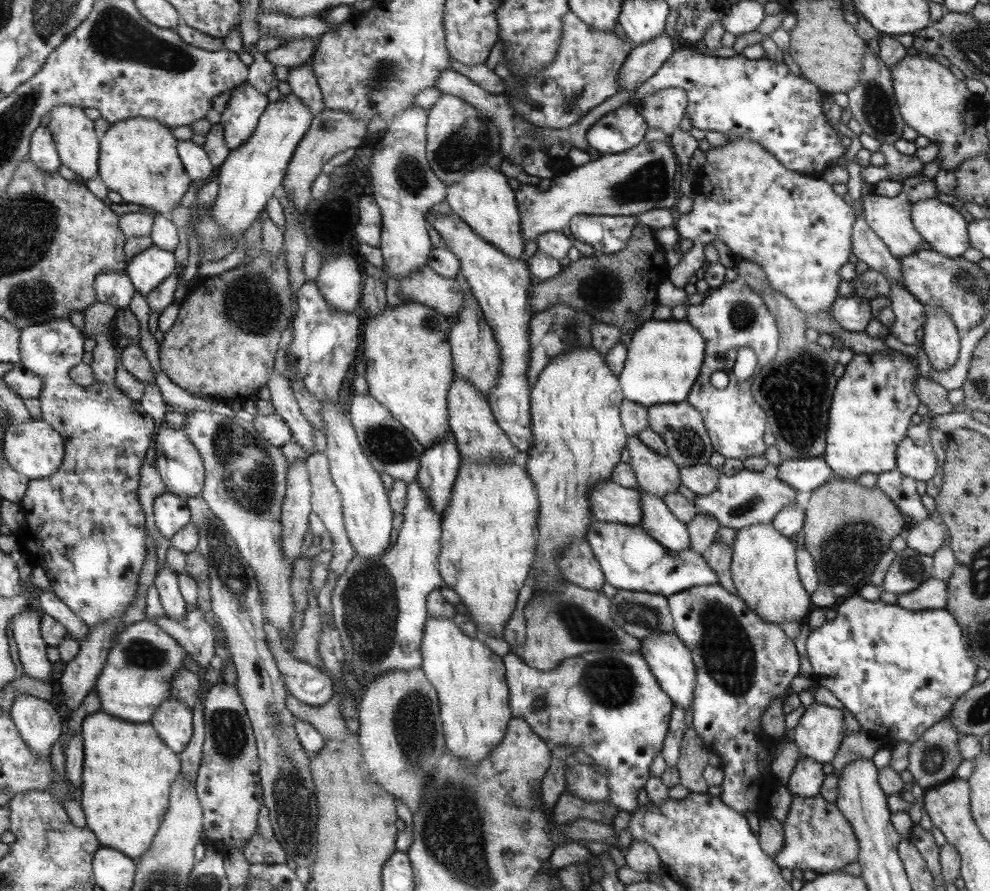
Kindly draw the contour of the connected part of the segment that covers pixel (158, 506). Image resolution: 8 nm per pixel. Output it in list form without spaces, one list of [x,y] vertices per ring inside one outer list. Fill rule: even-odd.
[[[164,492],[154,498],[152,505],[155,527],[164,539],[171,539],[183,526],[190,522],[186,500]]]

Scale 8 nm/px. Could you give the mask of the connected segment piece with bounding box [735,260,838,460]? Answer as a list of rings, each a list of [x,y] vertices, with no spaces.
[[[739,260],[735,267],[749,289],[763,298],[769,313],[779,325],[779,347],[776,355],[761,367],[750,386],[753,400],[767,413],[767,430],[775,437],[774,446],[783,460],[821,457],[825,444],[825,424],[831,394],[835,388],[833,368],[837,350],[821,348],[806,337],[805,314],[787,296],[772,288],[764,269],[755,262]]]

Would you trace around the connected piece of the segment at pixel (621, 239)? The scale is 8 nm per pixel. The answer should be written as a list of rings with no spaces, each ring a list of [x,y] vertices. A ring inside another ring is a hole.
[[[575,215],[568,227],[573,238],[589,244],[599,253],[612,254],[625,247],[635,225],[635,215],[622,218]]]

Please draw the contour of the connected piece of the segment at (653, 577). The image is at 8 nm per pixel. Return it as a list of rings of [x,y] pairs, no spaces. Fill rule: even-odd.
[[[591,520],[591,523],[589,523],[585,541],[589,544],[596,560],[600,563],[605,582],[617,589],[617,591],[647,592],[648,594],[657,594],[668,598],[692,587],[705,587],[717,583],[716,574],[709,567],[705,560],[705,555],[688,549],[675,554],[675,556],[667,554],[666,550],[661,550],[661,552],[653,550],[651,552],[651,564],[643,558],[643,562],[641,562],[641,564],[645,564],[643,570],[631,568],[631,564],[627,564],[623,560],[623,548],[625,548],[627,538],[629,538],[629,544],[637,544],[639,546],[639,540],[641,540],[639,532],[641,532],[640,526],[628,526],[594,520]],[[633,532],[635,532],[635,542],[629,538],[629,536],[633,536]]]

